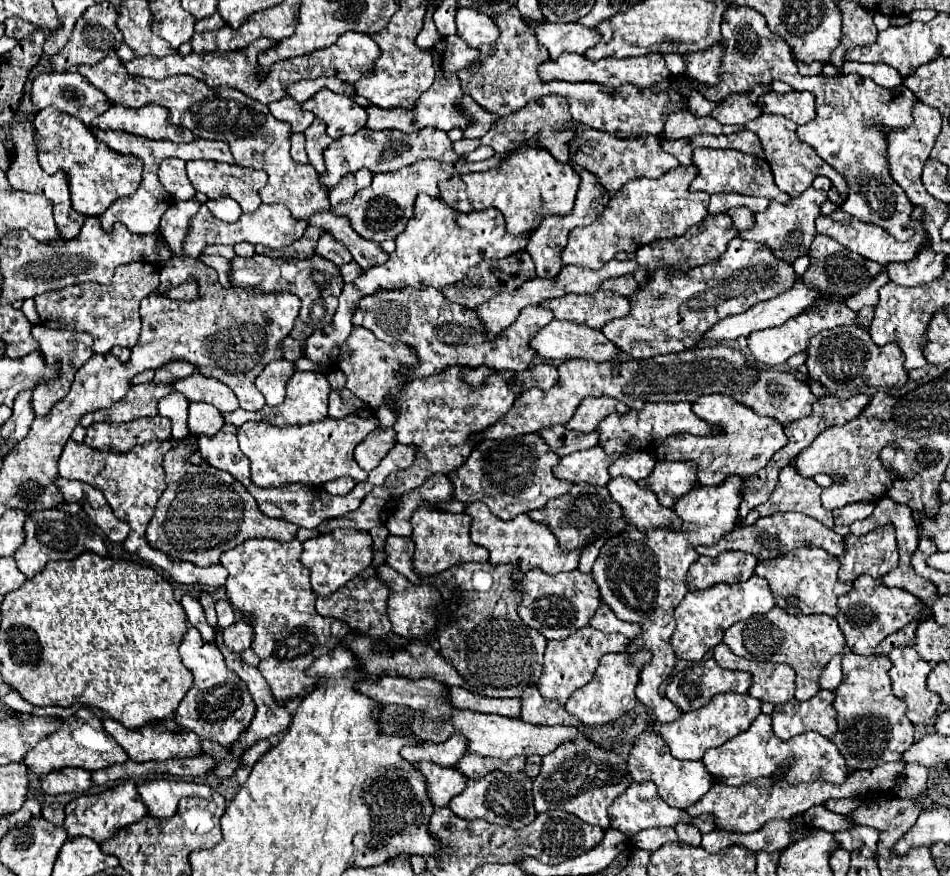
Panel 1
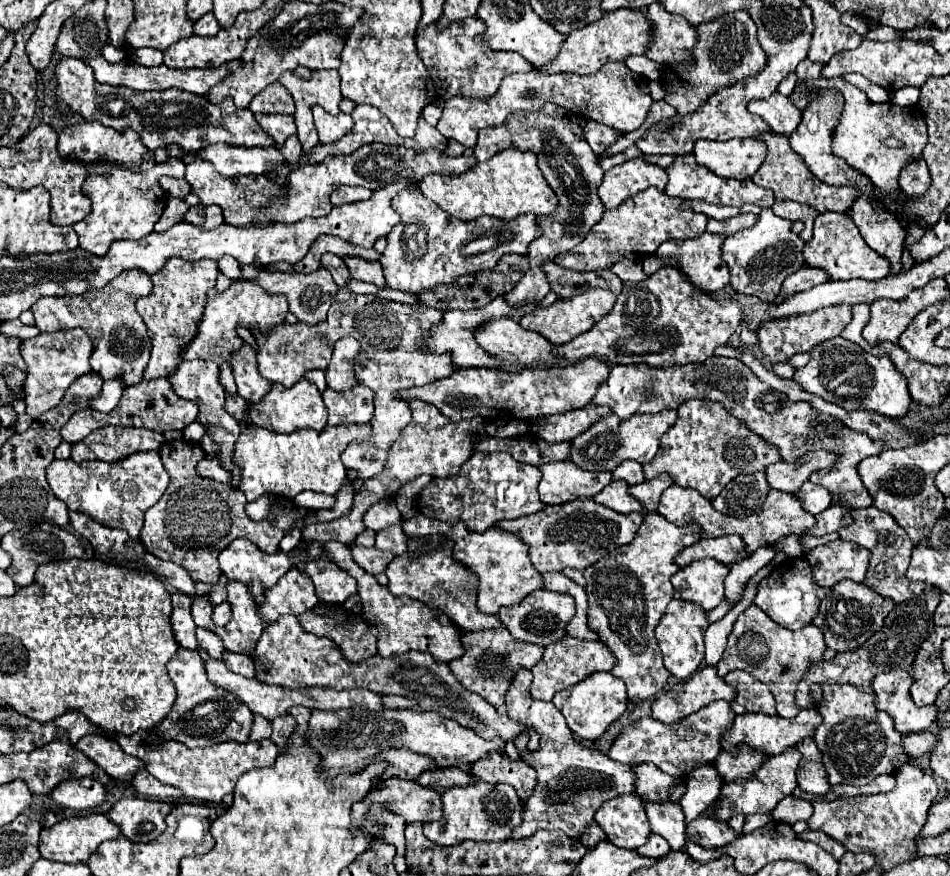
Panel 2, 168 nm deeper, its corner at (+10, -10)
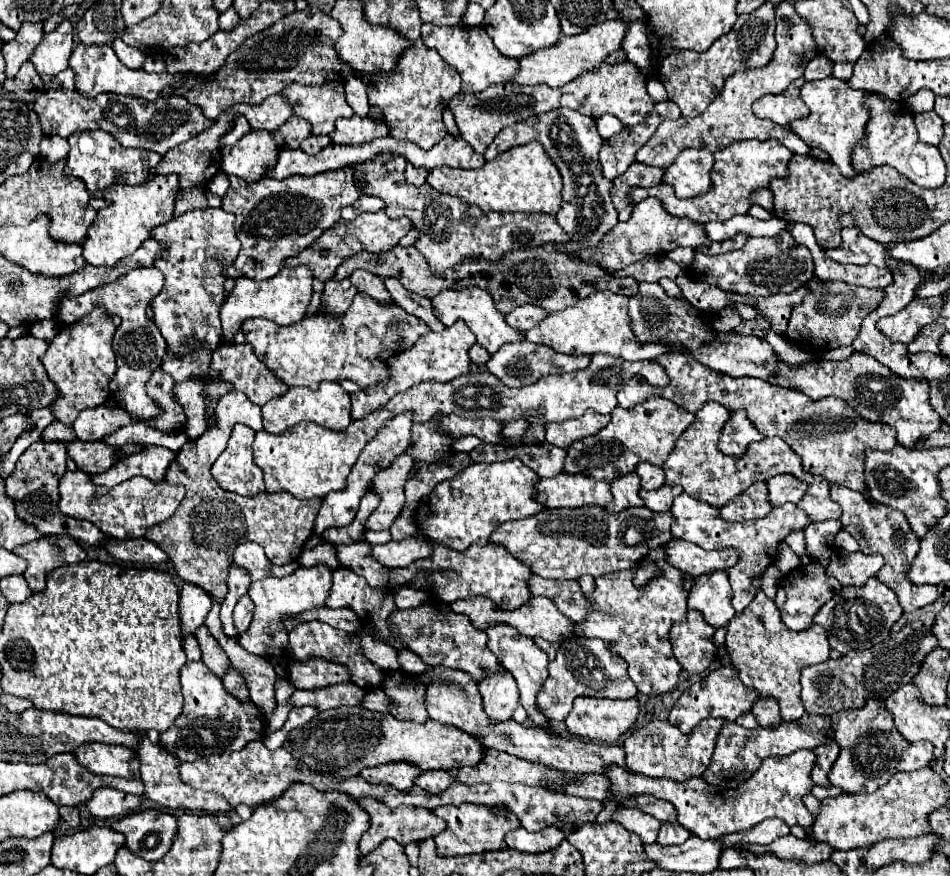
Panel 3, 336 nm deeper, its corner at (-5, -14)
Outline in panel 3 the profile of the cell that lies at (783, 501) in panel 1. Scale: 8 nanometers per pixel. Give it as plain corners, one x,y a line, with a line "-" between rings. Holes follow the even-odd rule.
680,494
674,498
672,504
672,516
674,516
674,524
672,524
672,536
674,538
682,538
688,540
704,550
720,550
726,546
734,546
740,550
740,562
732,568
726,570
728,578
730,578
730,586
734,592
732,598
732,606
736,608
736,612
742,612
754,598
754,590
750,586
750,578
760,574
766,566
770,566
774,562
774,554
776,554
776,546
792,532
792,530
804,530
810,524
808,514
804,514
804,510
800,510
796,504
784,504
784,506
774,506
772,512
766,518
760,520
748,520
748,522
724,522
720,518
720,510
714,506
708,506
708,502
700,502
688,494

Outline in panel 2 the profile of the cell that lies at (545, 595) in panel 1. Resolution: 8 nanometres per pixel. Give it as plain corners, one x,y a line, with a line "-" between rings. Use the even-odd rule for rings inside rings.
537,590
529,594
527,598
523,598
519,604
501,608
497,612
499,620
503,622
503,626
507,626
513,638
523,640
523,642
533,642
539,646
547,646
549,642
561,640
565,636
565,626
573,618
573,614
575,614
573,598
567,594
549,592
549,590

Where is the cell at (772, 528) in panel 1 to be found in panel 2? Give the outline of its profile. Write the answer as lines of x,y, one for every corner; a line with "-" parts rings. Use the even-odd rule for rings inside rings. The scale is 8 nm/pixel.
721,536
721,538
711,538
711,540
699,540
695,544
691,544
689,548
685,548
681,554
675,556
675,564
677,566
687,566
693,560
701,560
701,558
715,558
723,564
733,564
737,560
743,560
745,548
741,538
733,536

